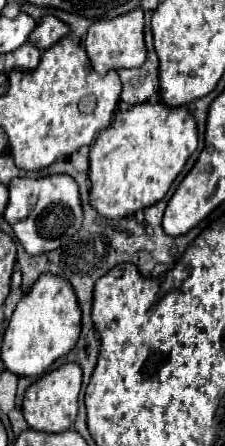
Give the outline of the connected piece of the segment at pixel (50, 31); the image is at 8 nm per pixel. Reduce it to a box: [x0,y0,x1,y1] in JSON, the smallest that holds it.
[29,16,69,52]

